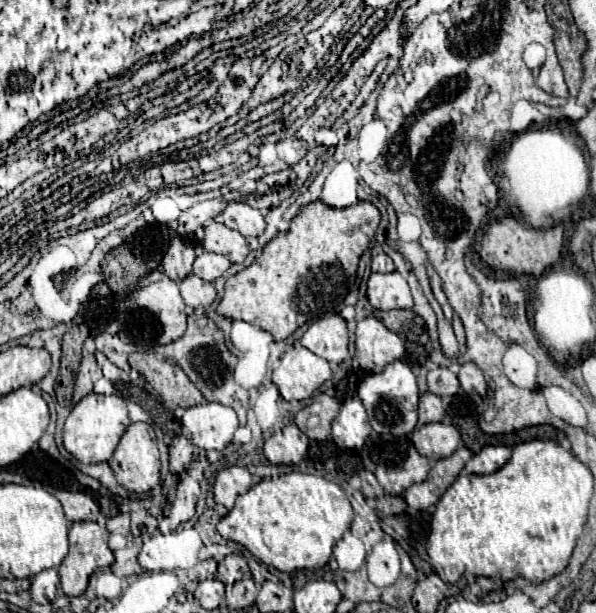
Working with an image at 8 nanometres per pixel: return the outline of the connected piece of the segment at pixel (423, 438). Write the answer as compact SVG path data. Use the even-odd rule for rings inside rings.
M436 422L418 426L412 434L412 442L422 456L436 462L450 456L460 446L460 432L450 422Z

